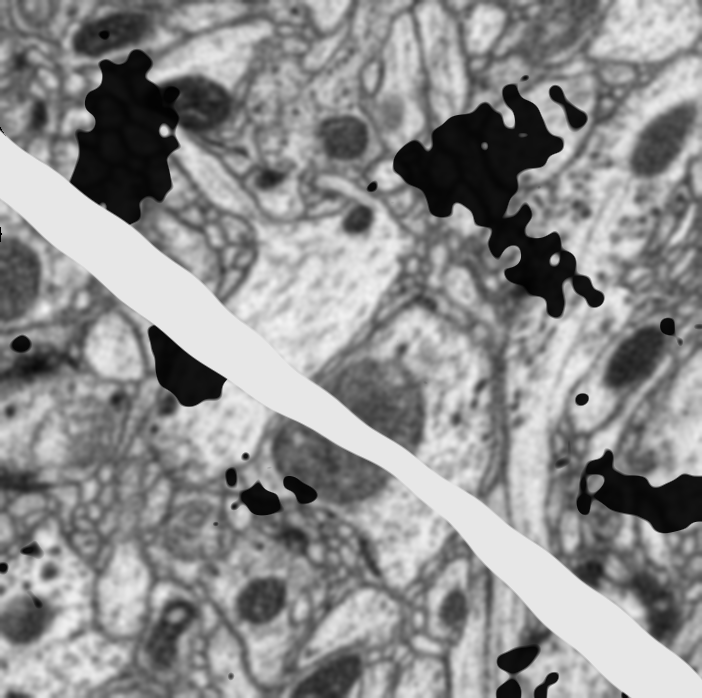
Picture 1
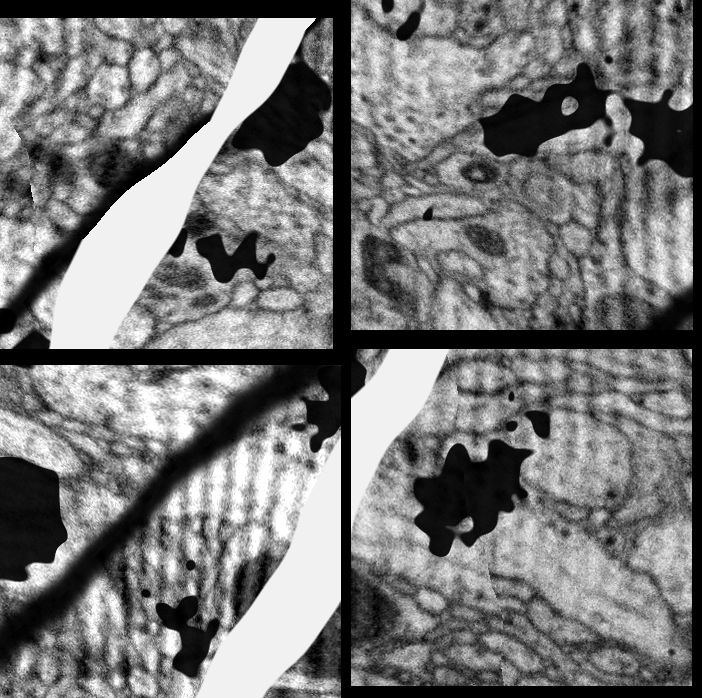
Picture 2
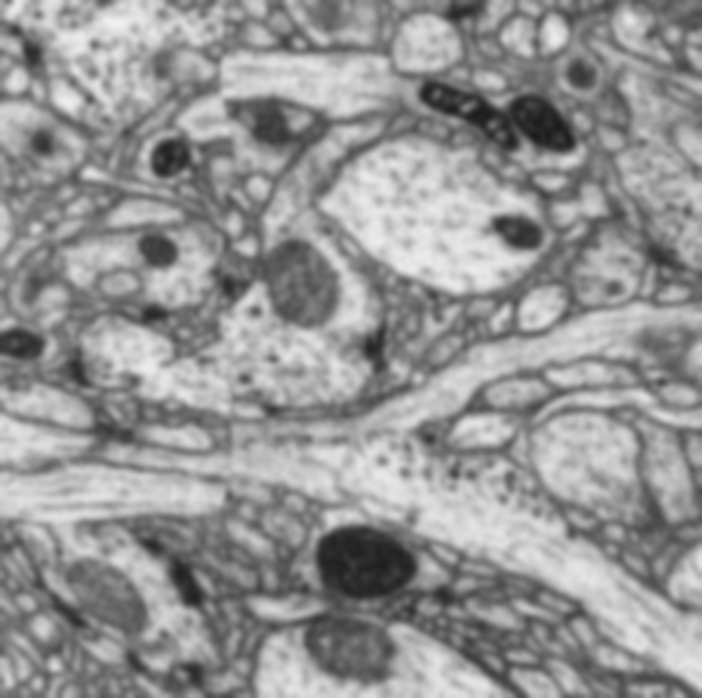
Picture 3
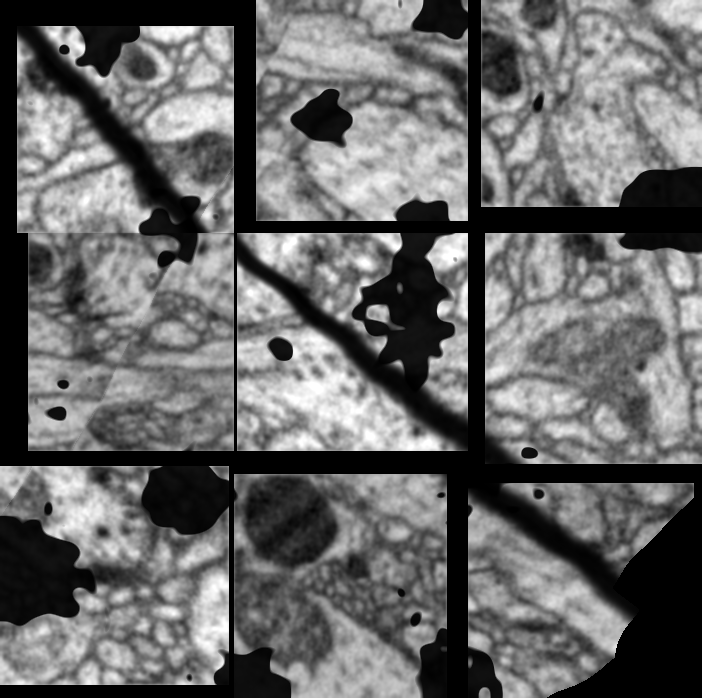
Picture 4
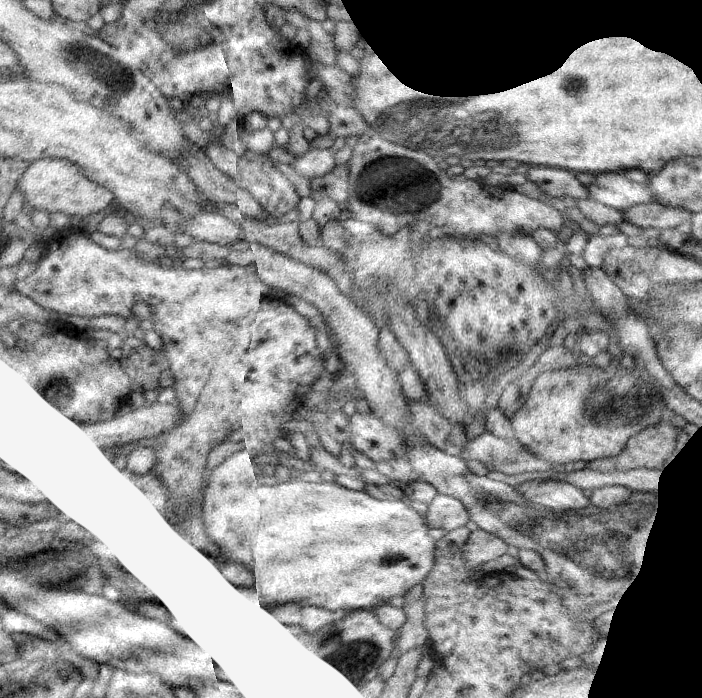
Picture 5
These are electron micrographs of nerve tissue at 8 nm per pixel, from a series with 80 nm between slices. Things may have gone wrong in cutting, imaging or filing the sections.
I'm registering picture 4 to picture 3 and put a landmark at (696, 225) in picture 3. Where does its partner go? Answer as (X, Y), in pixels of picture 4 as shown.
(613, 174)

